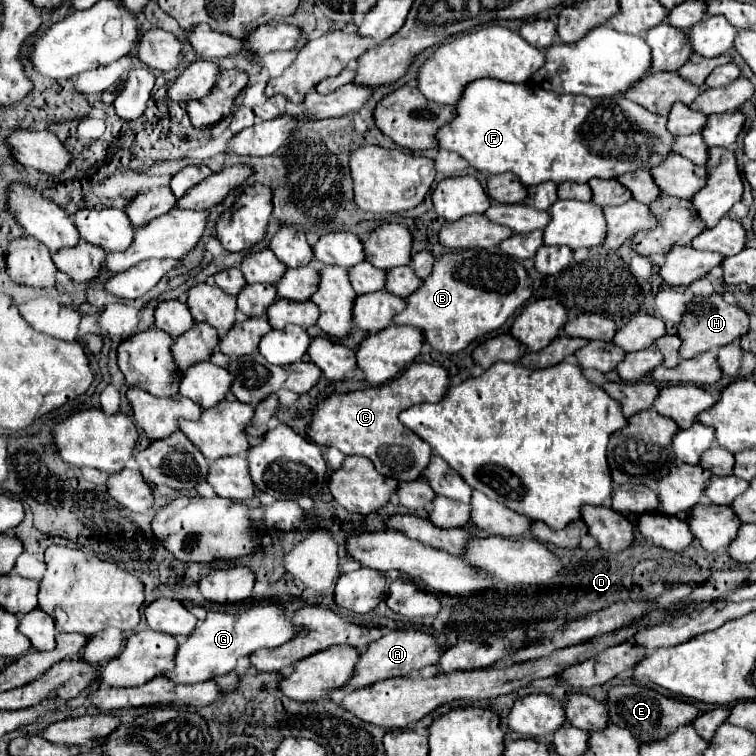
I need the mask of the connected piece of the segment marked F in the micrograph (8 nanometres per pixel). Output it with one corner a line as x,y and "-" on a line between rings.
477,79
465,85
461,99
455,103
455,109
455,117
437,131
437,145
441,149
457,153
477,171
511,171
527,187
545,181
553,181
557,185
565,181
587,183
591,177
613,179
633,169
651,169
669,155
673,143
673,135
669,135
665,129
665,117
653,115
641,105
619,97
591,99
585,95
559,95
527,83

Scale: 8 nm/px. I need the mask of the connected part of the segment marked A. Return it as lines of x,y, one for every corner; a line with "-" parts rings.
395,629
367,647
367,651
361,655
361,661
357,663
353,681
345,689
365,687
365,685
371,685
373,681
379,681
385,677
411,675
411,671
421,671
425,667
435,665
441,659
441,655
443,655
443,649
431,633
423,633
423,631
415,631
415,629

